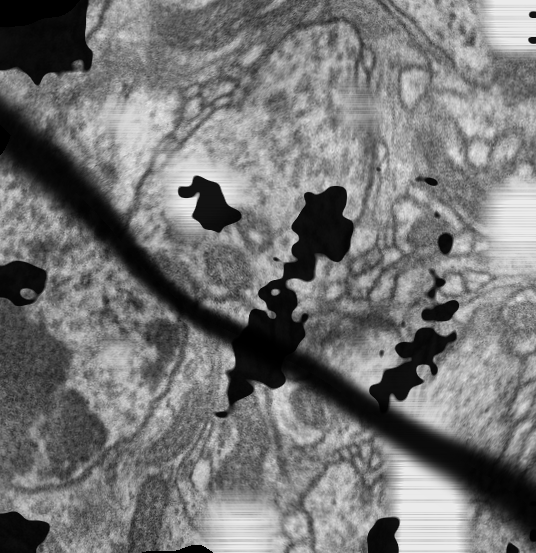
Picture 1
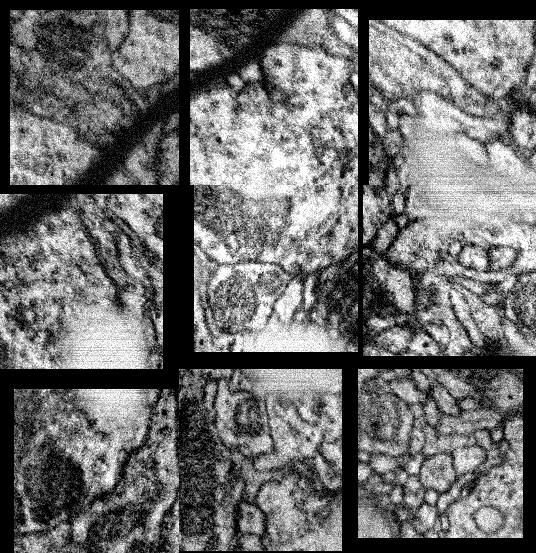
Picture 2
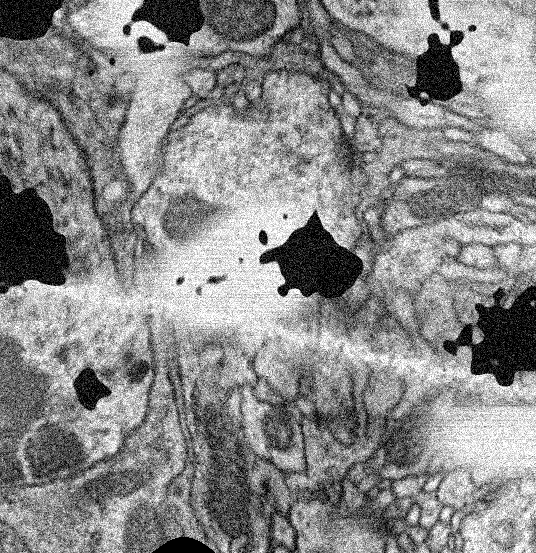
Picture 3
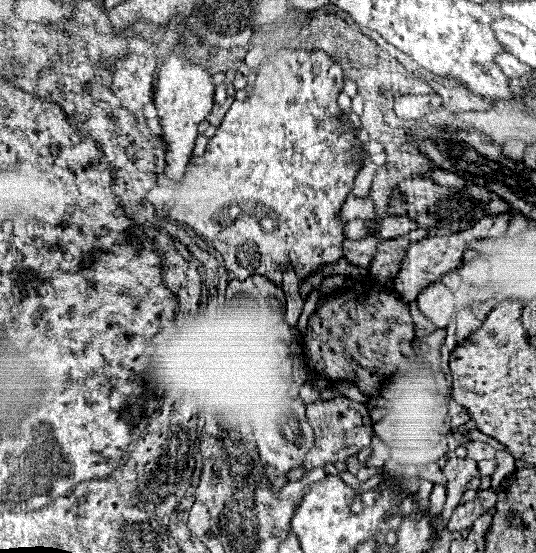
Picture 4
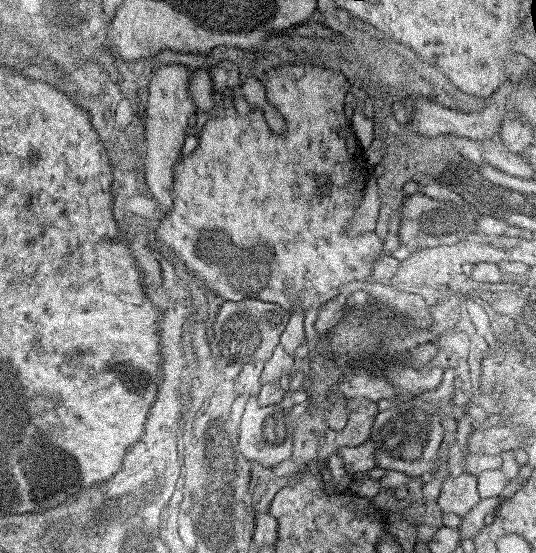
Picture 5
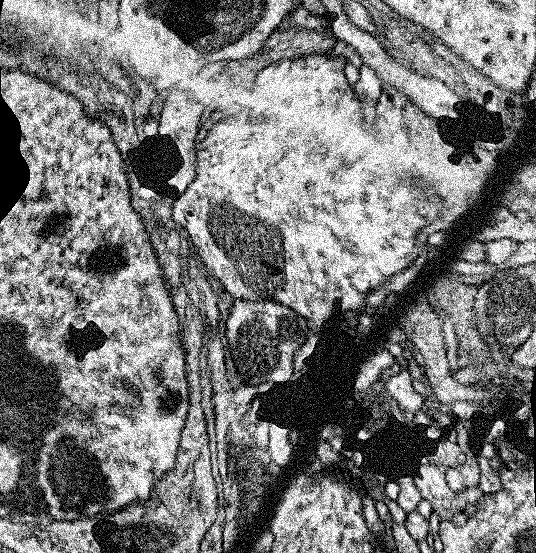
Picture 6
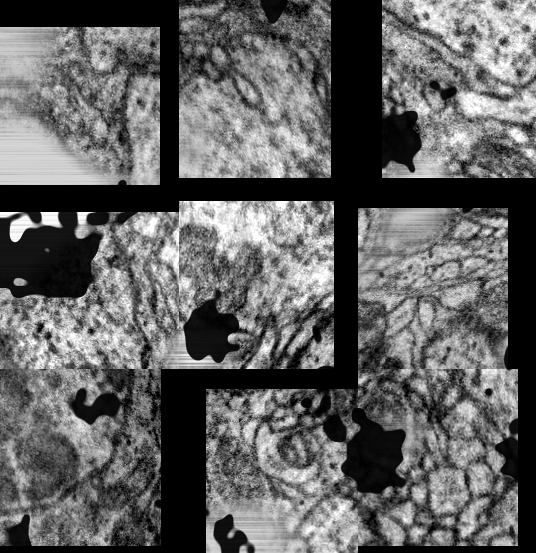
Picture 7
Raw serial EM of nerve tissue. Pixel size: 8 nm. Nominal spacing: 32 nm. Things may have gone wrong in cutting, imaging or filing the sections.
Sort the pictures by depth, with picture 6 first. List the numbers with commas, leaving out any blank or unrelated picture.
6, 3, 2, 5, 7, 1, 4

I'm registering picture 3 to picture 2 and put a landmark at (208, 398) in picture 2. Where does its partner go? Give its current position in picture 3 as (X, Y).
(234, 401)

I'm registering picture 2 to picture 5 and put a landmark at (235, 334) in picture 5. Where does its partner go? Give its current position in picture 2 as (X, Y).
(230, 299)

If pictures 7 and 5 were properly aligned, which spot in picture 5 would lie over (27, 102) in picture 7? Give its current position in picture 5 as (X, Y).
(61, 83)

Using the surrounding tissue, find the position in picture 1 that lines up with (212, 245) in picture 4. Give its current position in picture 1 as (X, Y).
(174, 257)

